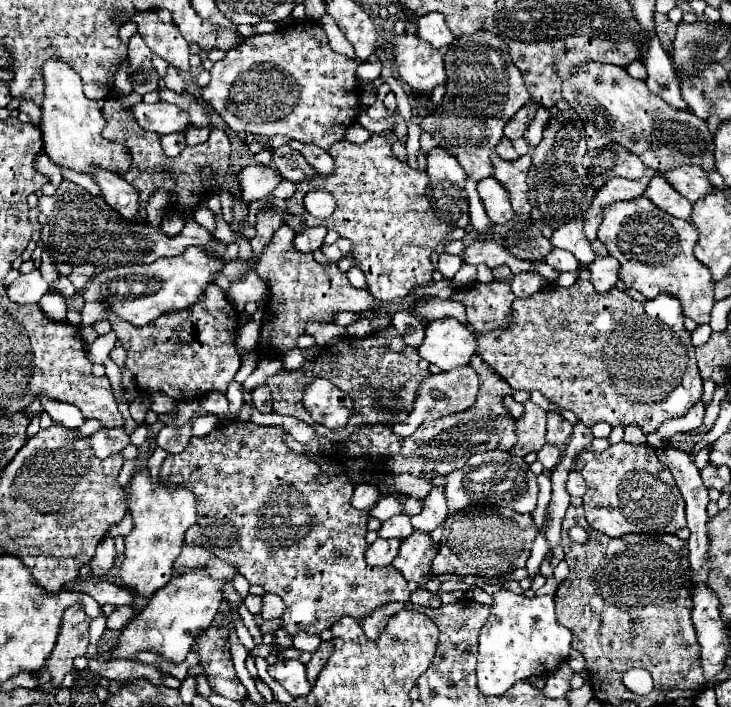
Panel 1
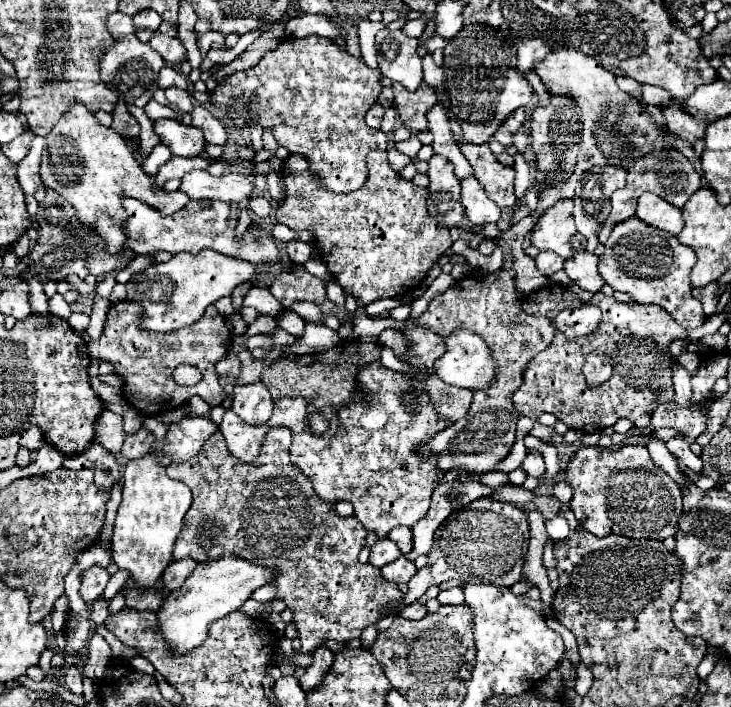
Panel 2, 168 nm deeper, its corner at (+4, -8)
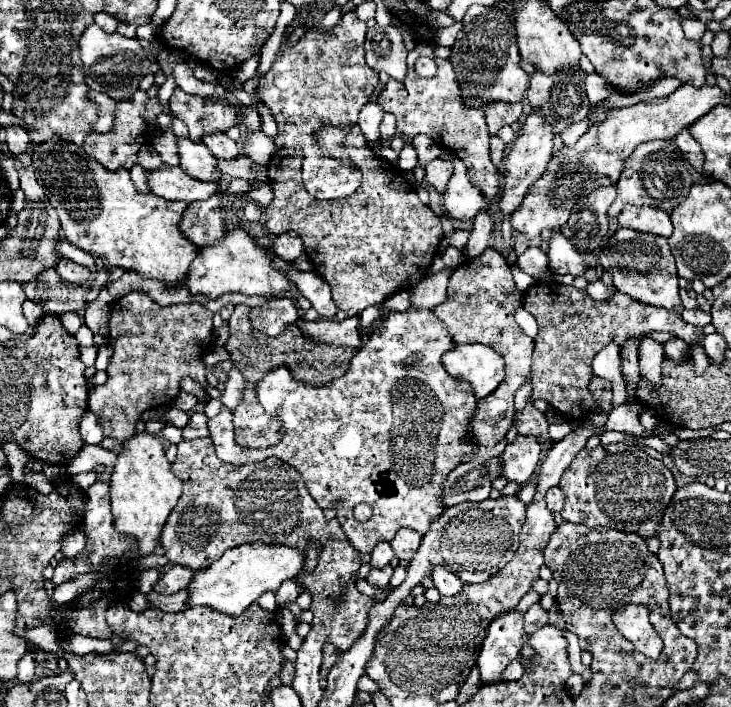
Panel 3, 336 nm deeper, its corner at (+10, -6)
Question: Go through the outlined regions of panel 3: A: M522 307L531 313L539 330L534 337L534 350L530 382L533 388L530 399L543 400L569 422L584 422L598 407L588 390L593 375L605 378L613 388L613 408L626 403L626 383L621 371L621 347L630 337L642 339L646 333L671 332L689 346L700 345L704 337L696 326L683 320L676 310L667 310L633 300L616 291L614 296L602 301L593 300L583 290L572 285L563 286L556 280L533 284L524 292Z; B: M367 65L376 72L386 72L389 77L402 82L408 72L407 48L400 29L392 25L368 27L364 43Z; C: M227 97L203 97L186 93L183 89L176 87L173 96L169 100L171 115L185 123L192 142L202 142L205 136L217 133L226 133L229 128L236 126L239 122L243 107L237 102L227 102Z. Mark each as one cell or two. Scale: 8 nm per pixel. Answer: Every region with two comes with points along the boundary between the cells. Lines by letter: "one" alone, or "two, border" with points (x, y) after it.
A: two, border (620, 347), (613, 340), (605, 345), (592, 358), (590, 368), (593, 374)
B: one
C: one

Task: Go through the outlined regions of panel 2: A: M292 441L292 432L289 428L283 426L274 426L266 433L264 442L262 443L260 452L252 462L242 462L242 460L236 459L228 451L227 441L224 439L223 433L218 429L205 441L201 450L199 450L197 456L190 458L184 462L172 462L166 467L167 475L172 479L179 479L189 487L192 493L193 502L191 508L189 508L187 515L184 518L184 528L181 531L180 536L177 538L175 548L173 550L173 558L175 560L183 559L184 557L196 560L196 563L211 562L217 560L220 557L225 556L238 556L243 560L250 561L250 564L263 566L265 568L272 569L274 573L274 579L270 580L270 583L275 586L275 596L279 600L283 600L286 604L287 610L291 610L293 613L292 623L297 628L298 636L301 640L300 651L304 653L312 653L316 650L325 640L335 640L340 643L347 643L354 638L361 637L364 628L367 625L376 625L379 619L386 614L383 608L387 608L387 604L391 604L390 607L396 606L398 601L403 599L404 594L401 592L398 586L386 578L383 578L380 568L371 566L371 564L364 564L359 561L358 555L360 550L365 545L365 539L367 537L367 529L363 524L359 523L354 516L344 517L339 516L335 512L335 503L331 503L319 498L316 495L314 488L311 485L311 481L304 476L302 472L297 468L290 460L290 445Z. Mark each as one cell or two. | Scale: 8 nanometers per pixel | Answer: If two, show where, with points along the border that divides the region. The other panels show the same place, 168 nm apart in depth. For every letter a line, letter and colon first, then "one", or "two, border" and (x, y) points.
A: one

